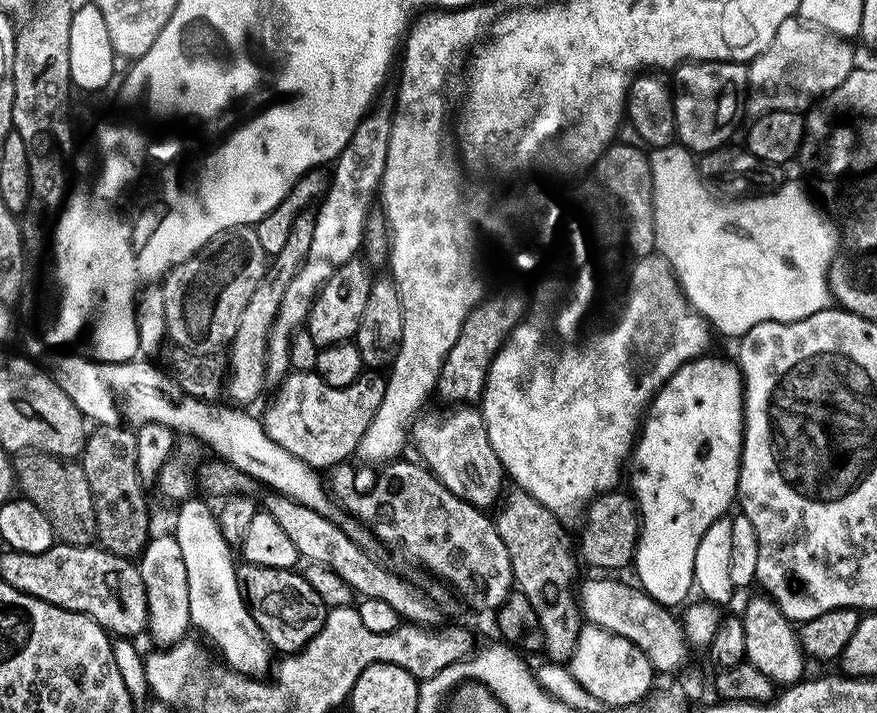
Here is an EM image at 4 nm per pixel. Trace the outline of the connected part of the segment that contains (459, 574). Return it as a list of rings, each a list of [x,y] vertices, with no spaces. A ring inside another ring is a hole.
[[[397,458],[377,468],[360,466],[364,468],[357,472],[351,468],[351,463],[336,465],[330,472],[330,492],[335,503],[343,511],[345,508],[347,515],[359,521],[375,539],[377,536],[382,543],[401,548],[414,563],[421,564],[426,571],[445,580],[470,607],[480,612],[495,613],[514,592],[510,550],[506,550],[506,542],[502,542],[498,534],[495,519],[485,509],[475,508],[470,502],[458,498],[458,494],[450,494],[450,490],[446,490],[446,486],[442,486],[438,477],[429,472],[423,463],[404,459]]]

